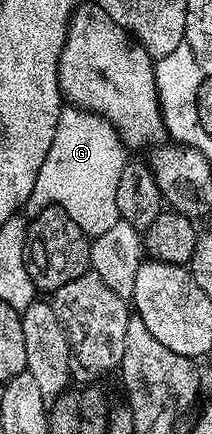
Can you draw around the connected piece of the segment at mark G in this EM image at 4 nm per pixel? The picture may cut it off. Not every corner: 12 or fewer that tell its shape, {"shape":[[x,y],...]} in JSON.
{"shape":[[64,105],[25,207],[60,206],[89,236],[113,228],[128,147]]}

